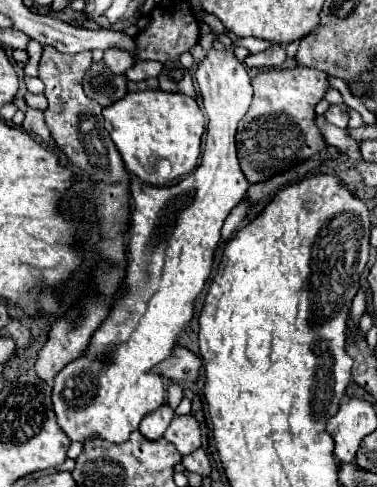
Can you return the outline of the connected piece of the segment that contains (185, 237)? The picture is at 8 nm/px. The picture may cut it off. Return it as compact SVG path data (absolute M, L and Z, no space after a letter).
M212 48L198 64L196 80L208 116L200 166L170 188L146 186L130 174L134 214L126 292L92 336L88 352L64 366L54 378L52 406L60 428L72 442L84 444L90 438L126 442L138 430L140 420L164 404L162 378L150 368L172 352L178 332L188 326L194 298L210 276L222 224L250 186L240 170L234 140L236 126L252 100L252 84L244 64L234 58L232 50Z

